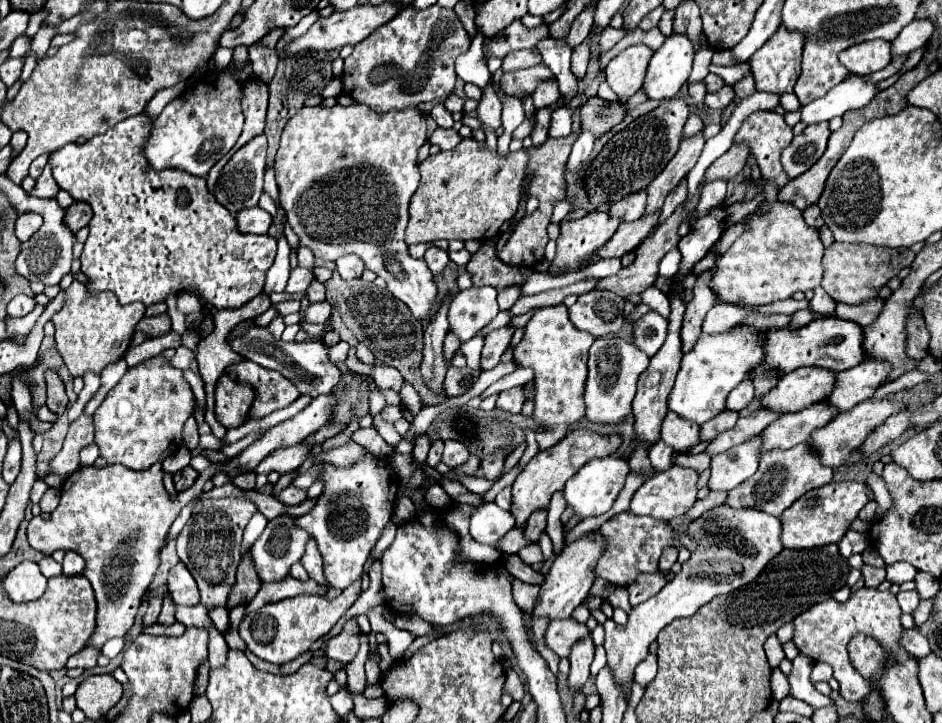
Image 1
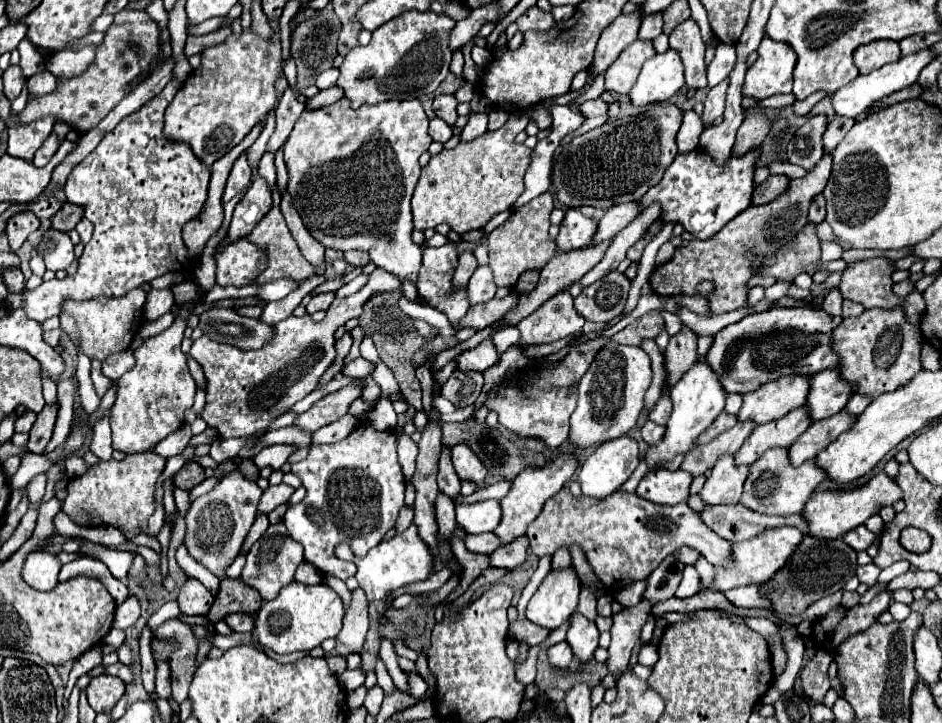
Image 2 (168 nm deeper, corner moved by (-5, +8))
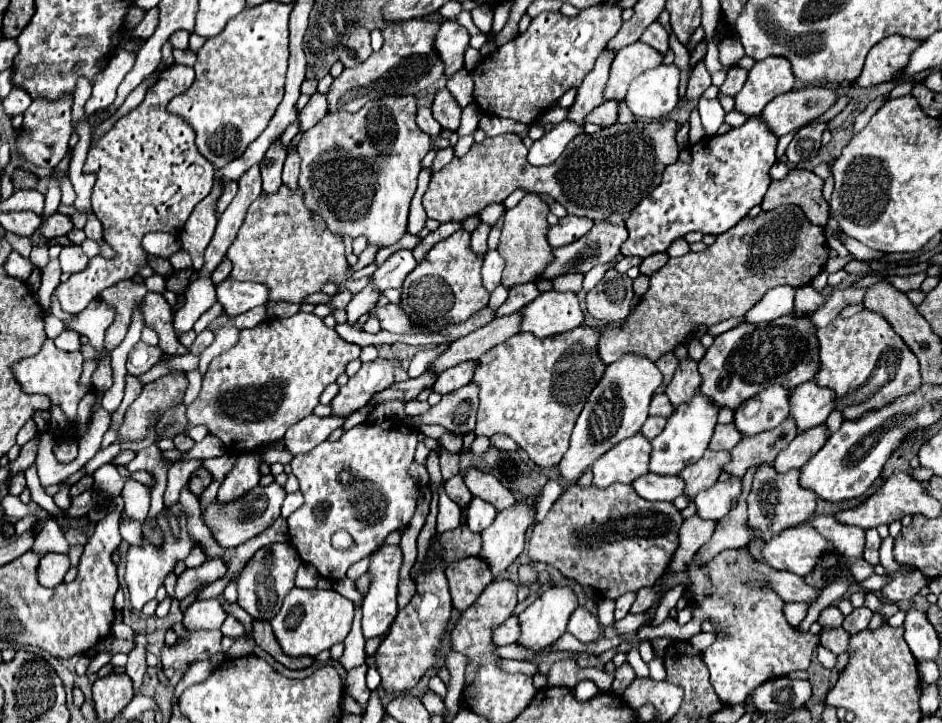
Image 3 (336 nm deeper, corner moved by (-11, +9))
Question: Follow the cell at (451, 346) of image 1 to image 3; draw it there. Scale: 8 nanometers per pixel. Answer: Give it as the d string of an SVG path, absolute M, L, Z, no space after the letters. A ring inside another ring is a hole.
M457 231L451 237L439 241L425 257L423 263L419 263L409 277L405 279L403 287L401 287L401 307L407 311L407 315L415 321L415 323L423 323L423 325L449 325L449 323L461 323L465 319L469 319L473 313L477 313L479 309L483 309L489 301L489 293L485 291L485 287L481 285L481 263L483 259L479 255L475 255L469 249L469 239L471 235L467 231Z

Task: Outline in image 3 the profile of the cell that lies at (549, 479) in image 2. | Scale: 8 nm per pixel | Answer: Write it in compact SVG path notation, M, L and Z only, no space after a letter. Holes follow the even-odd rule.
M535 497L517 499L511 509L503 509L497 513L493 525L481 533L483 551L481 559L485 559L497 577L505 571L523 551L525 533L529 525L535 523Z

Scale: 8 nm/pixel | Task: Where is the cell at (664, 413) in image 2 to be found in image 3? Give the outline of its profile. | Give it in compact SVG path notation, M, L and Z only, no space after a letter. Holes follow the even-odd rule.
M657 393L651 401L651 409L649 415L661 415L661 417L669 417L673 413L673 405L669 401L669 397L665 393Z

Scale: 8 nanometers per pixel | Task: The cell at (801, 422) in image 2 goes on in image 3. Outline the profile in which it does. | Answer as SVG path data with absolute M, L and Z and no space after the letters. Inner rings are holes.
M783 421L779 427L767 431L767 433L757 433L755 437L743 437L735 449L731 449L731 461L723 467L729 475L733 477L743 477L747 469L761 465L761 463L773 463L777 453L785 449L793 437L797 435L797 425L791 421Z

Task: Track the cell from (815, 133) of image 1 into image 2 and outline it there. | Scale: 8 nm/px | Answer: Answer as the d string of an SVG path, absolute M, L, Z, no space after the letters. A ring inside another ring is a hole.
M823 114L813 116L803 124L787 144L787 156L791 164L811 170L823 156L823 132L827 128L827 118Z

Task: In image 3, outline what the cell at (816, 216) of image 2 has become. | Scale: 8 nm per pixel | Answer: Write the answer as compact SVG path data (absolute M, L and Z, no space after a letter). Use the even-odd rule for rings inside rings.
M793 169L785 179L771 181L761 207L771 211L781 205L799 205L813 225L825 227L829 221L829 203L823 199L823 179L807 169Z

